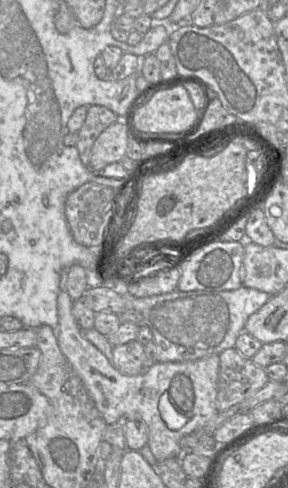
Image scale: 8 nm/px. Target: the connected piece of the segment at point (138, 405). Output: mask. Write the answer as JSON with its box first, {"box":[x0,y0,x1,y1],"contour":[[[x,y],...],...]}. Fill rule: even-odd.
{"box":[57,291,219,462],"contour":[[[60,291],[57,298],[57,343],[68,363],[80,378],[95,407],[107,425],[124,421],[144,421],[148,427],[148,446],[157,462],[166,459],[180,459],[183,455],[180,440],[197,430],[205,427],[218,413],[218,373],[219,355],[185,362],[157,362],[151,368],[144,370],[136,376],[126,376],[120,373],[108,358],[82,335],[82,329],[78,326],[72,315],[73,300],[67,291]]]}

